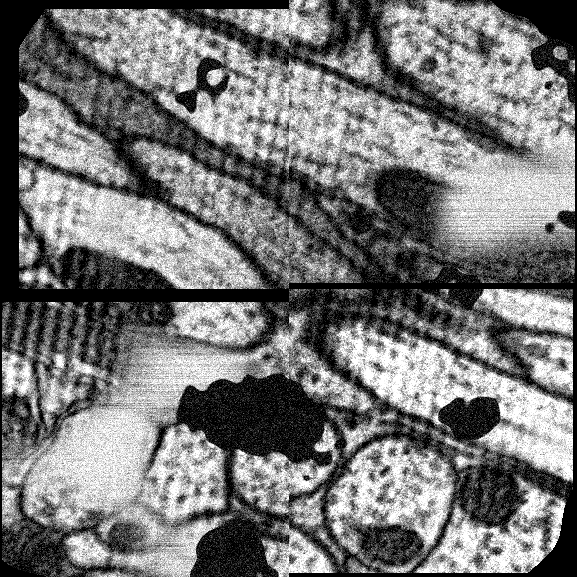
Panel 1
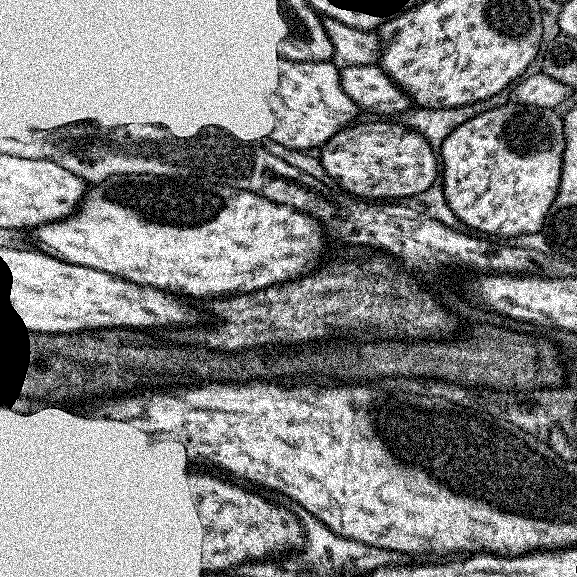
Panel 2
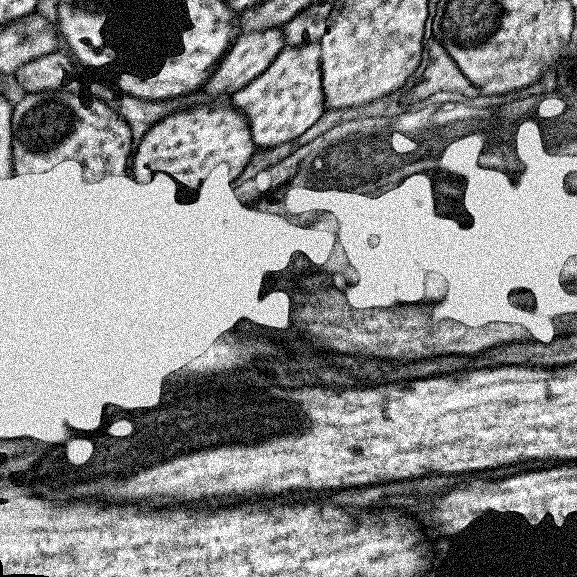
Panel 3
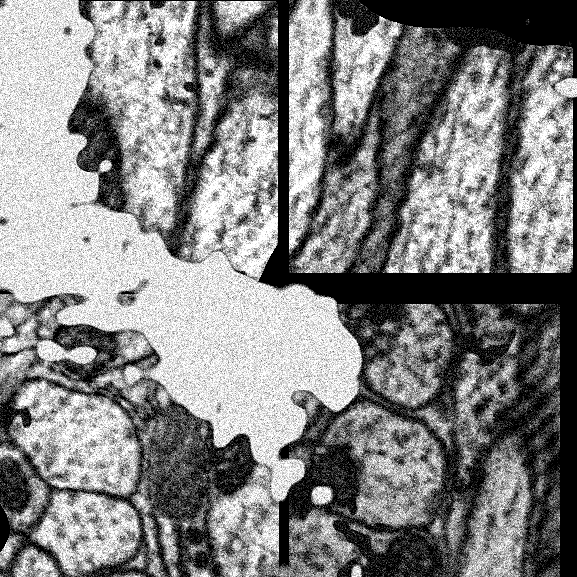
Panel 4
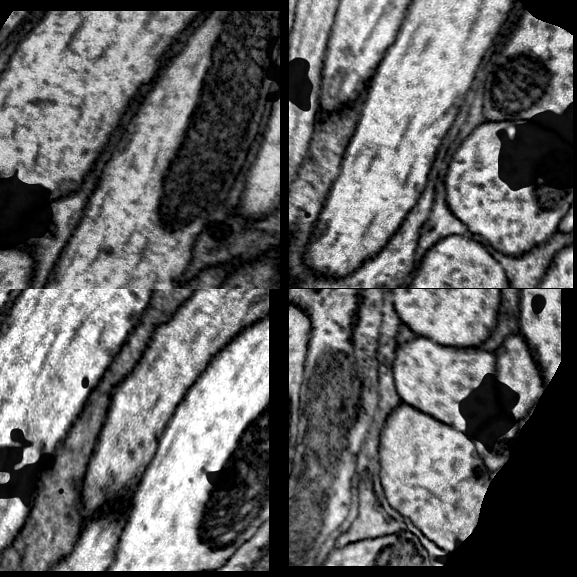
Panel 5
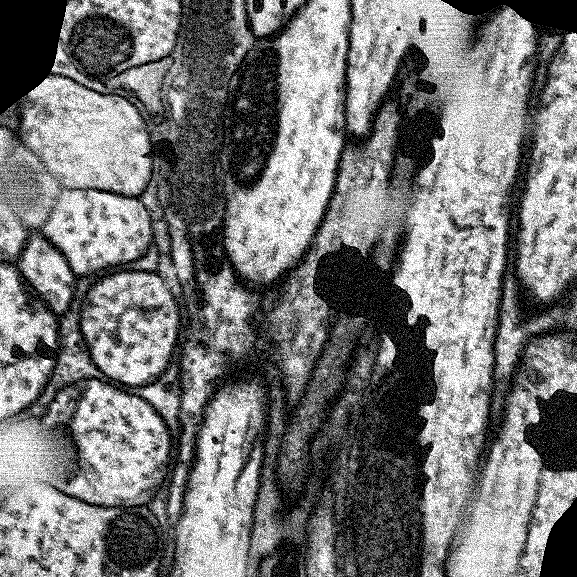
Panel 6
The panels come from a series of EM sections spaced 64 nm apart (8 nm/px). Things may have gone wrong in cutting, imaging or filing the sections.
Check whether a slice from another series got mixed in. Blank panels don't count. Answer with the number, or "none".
none

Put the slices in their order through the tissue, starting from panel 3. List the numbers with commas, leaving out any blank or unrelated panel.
3, 5, 1, 6, 4, 2

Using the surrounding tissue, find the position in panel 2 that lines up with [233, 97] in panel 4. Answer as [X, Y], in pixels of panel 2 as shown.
[325, 564]

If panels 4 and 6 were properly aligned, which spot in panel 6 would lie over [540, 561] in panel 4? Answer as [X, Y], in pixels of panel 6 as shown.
[261, 545]

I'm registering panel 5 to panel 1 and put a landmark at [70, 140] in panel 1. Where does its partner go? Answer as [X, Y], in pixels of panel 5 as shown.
[90, 546]

